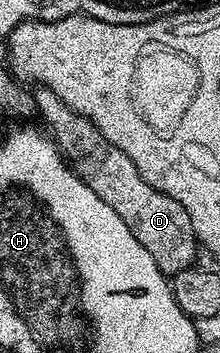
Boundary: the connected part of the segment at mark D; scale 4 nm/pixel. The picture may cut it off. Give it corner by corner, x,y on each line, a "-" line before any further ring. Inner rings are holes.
38,86
33,91
35,105
39,112
40,118
45,118
44,126
54,143
57,144
62,156
67,160
70,167
77,176
99,197
102,201
107,201
115,213
135,233
139,245
155,257
155,265
158,271
162,271
166,277
178,275
181,271
188,271
194,266
193,258
199,252
197,234
193,232
191,217
187,217
187,209
175,201
175,197
167,197
159,189
147,185
135,169
135,161
123,153
123,149
111,145
103,133
87,117
75,113
51,89

